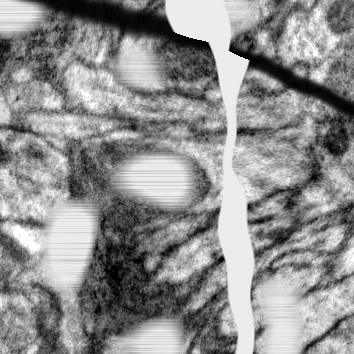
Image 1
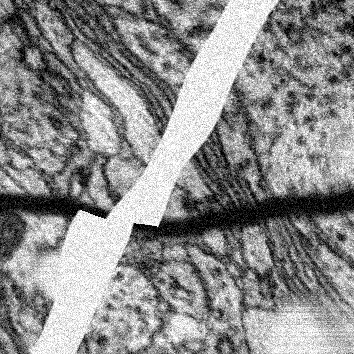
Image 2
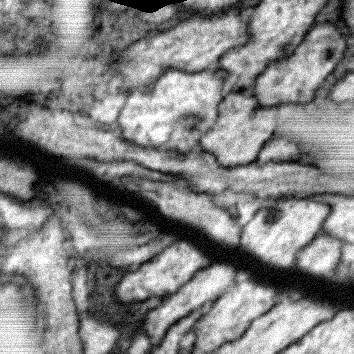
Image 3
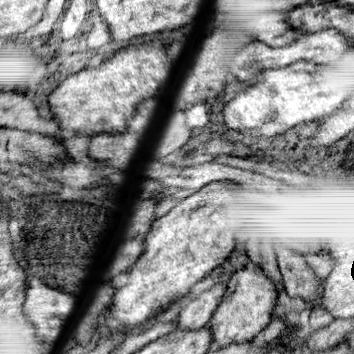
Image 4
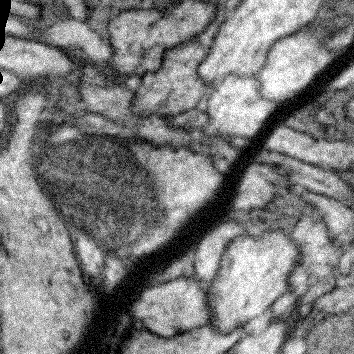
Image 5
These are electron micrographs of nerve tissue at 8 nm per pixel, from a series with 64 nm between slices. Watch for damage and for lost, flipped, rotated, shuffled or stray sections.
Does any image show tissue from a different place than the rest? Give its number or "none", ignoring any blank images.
2

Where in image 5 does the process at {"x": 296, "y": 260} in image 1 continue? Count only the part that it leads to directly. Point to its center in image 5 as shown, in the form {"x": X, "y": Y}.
{"x": 208, "y": 258}

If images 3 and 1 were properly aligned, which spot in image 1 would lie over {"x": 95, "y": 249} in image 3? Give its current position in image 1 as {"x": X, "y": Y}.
{"x": 96, "y": 254}

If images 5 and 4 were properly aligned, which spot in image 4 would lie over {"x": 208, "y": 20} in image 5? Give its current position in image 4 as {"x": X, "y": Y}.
{"x": 153, "y": 75}

